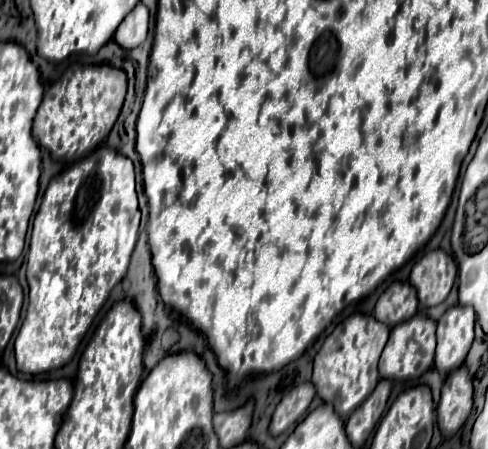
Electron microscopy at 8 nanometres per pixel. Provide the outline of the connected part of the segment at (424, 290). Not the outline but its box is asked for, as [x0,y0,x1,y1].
[410,249,456,307]

